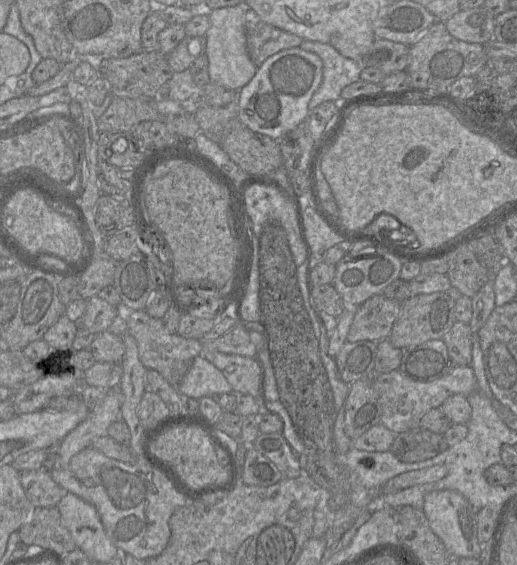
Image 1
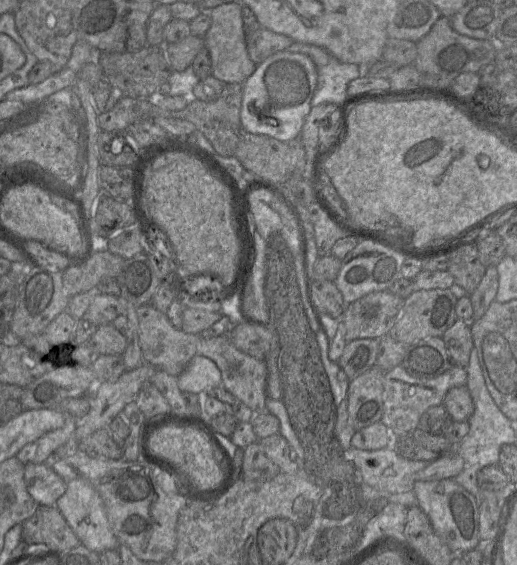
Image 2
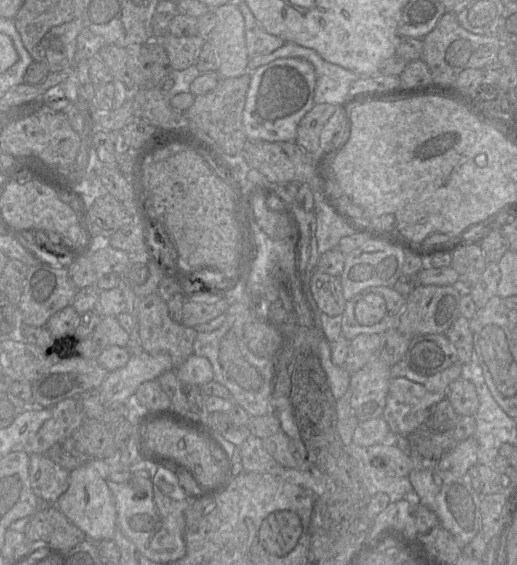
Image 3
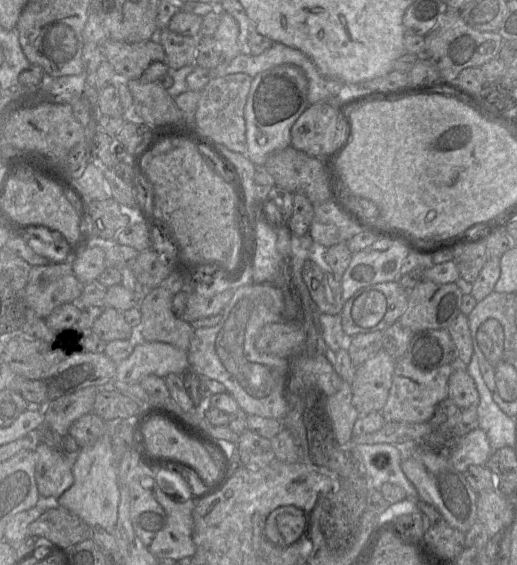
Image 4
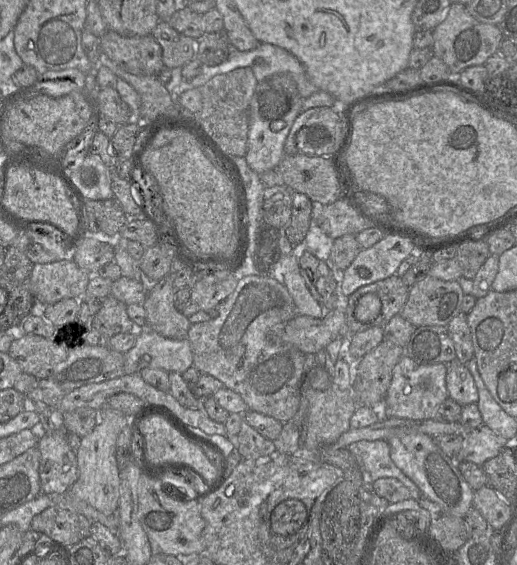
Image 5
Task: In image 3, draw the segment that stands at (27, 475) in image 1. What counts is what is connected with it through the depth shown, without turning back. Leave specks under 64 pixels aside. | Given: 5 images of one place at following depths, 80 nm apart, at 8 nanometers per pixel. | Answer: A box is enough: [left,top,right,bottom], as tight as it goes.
[30,454,70,506]

